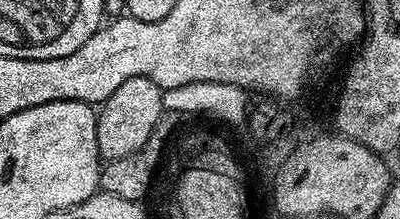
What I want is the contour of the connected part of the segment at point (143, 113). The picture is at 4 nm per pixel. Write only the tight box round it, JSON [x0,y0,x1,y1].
[96,76,164,161]

